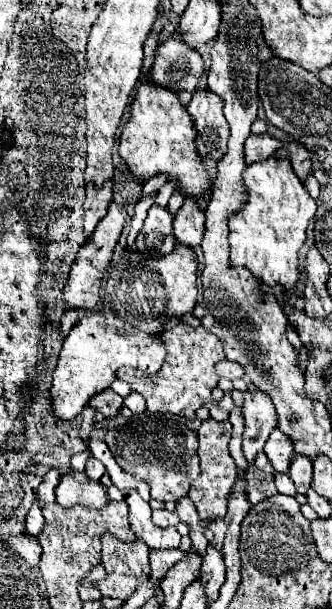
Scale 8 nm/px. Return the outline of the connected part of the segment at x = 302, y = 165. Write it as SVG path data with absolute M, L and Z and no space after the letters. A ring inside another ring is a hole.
M291 144L287 148L287 154L289 154L295 174L301 178L301 182L305 182L307 176L311 174L311 154L303 146L297 146L297 144Z

